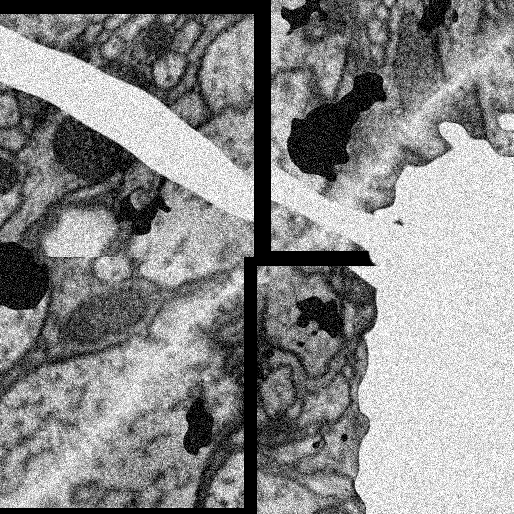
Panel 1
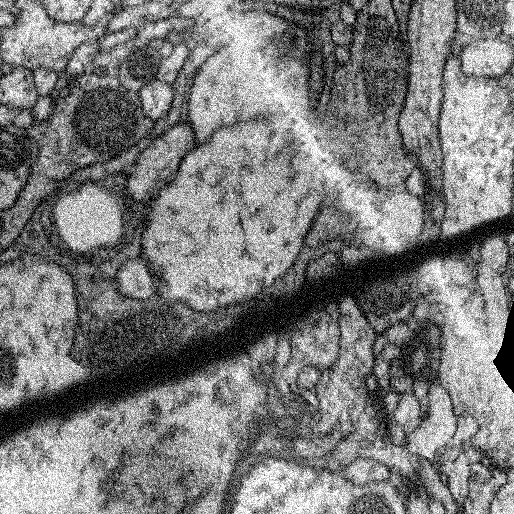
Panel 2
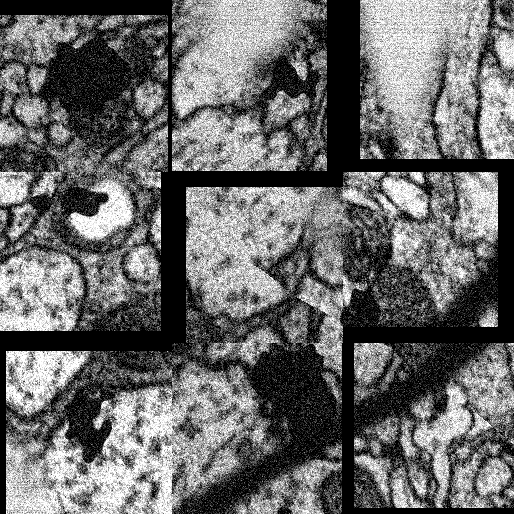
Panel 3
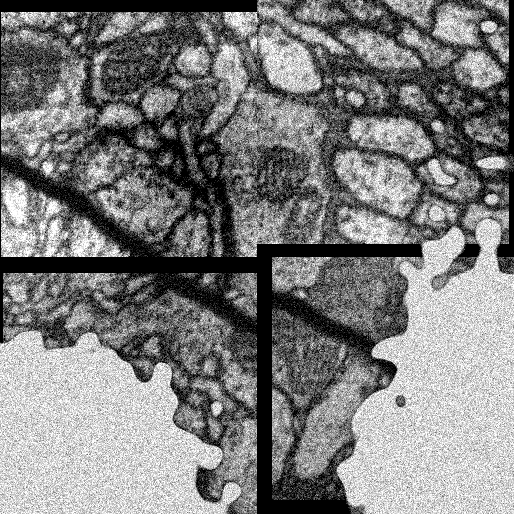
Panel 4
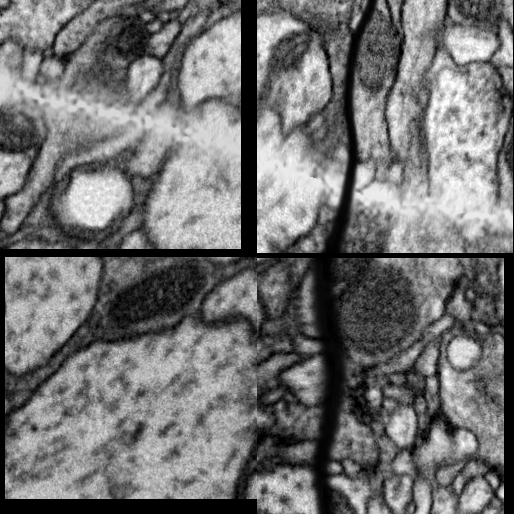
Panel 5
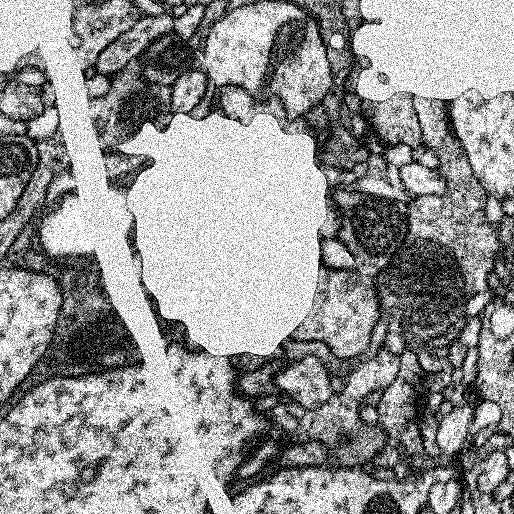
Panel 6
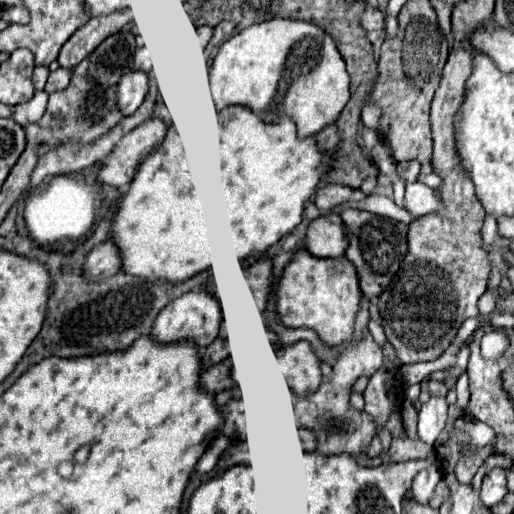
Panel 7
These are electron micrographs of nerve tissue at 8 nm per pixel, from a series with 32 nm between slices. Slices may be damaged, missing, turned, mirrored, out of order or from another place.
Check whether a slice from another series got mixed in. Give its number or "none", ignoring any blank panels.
4

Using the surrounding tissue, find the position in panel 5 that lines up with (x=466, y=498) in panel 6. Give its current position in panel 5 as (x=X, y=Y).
(x=423, y=491)

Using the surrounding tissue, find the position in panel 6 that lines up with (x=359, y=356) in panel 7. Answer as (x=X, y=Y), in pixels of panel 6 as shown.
(x=373, y=367)

